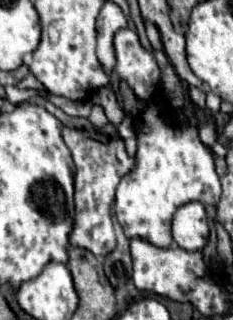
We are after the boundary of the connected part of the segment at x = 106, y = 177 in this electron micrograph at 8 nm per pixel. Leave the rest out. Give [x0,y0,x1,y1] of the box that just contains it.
[63,129,133,257]

